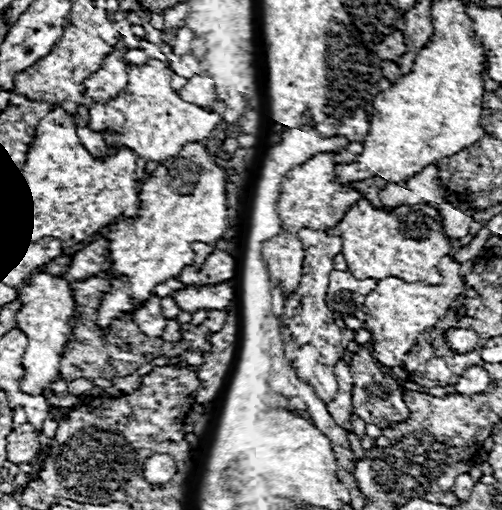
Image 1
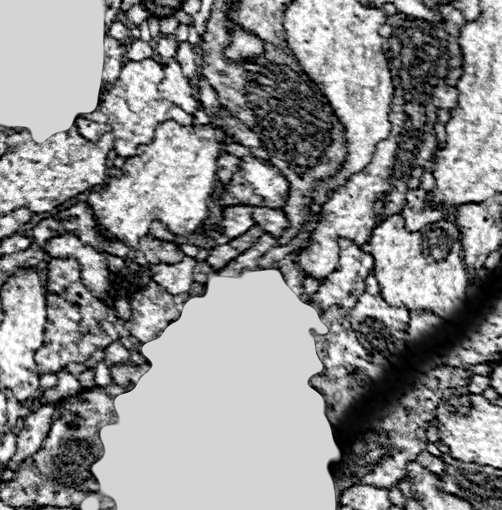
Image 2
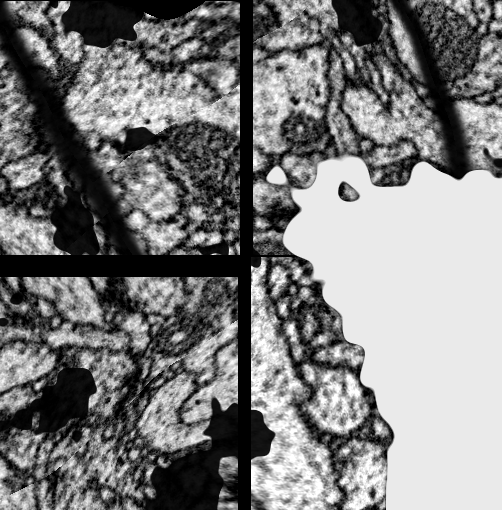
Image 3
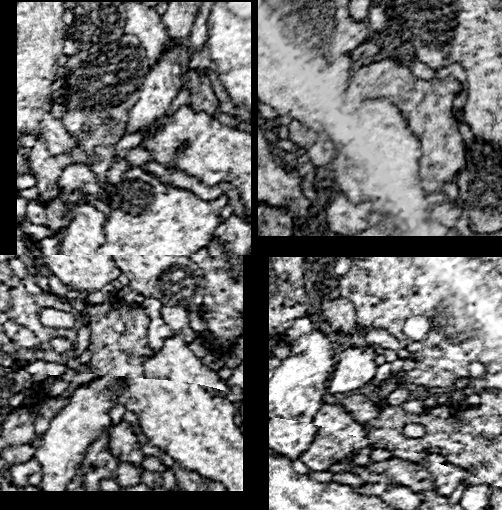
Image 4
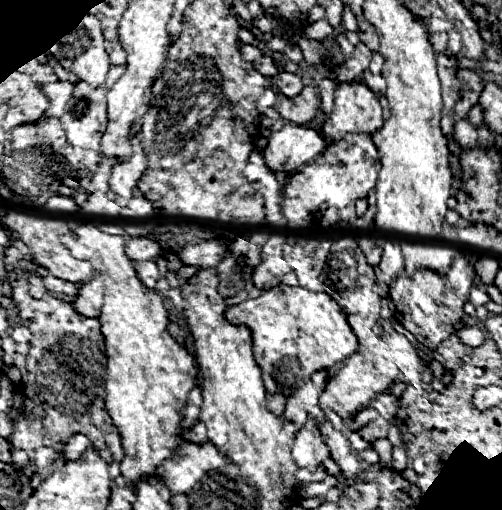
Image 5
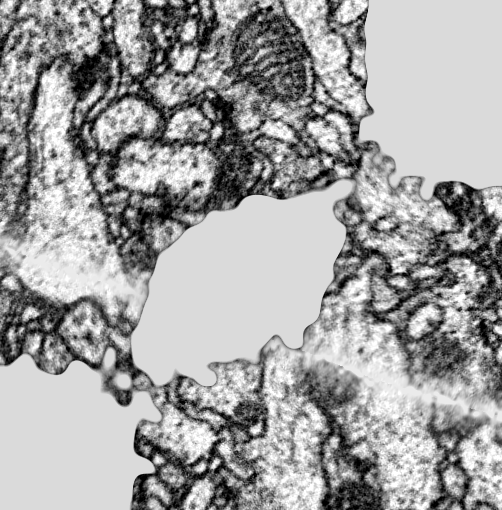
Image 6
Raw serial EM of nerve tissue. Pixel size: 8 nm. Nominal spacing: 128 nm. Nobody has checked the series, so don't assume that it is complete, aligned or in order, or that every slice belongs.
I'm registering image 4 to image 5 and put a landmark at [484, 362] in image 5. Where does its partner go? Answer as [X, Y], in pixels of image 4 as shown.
[34, 330]

